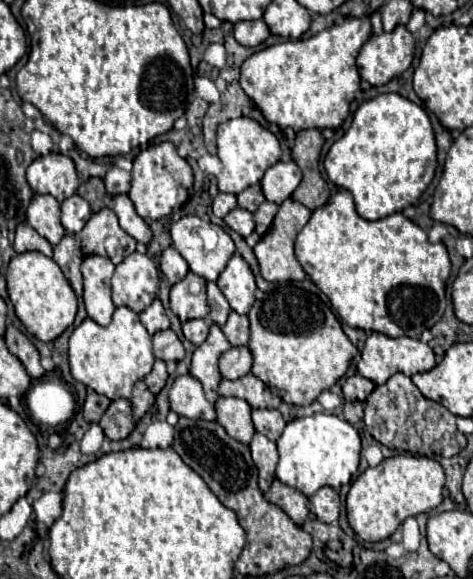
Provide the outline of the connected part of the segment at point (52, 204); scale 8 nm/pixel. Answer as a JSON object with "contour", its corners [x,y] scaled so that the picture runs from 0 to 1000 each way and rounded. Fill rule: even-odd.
{"contour":[[[70,337],[61,358],[57,358],[57,385],[87,406],[95,409],[108,423],[121,423],[137,396],[125,382],[125,347],[108,337]]]}

